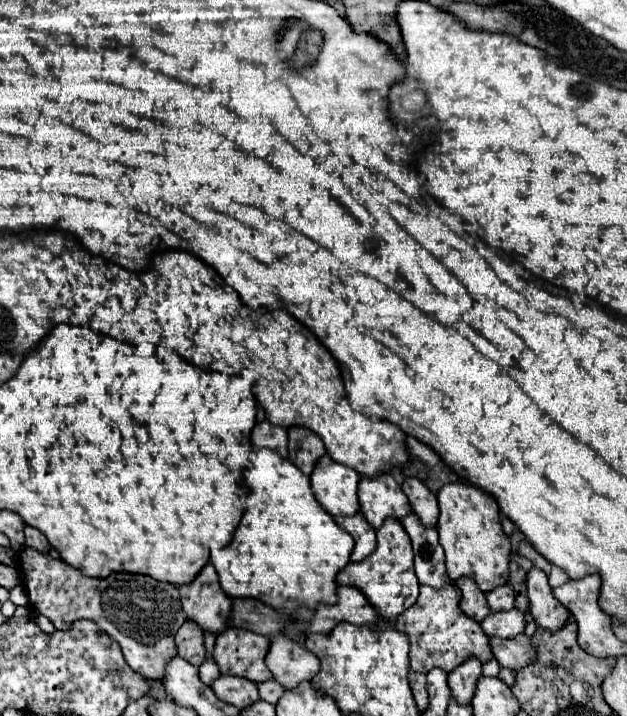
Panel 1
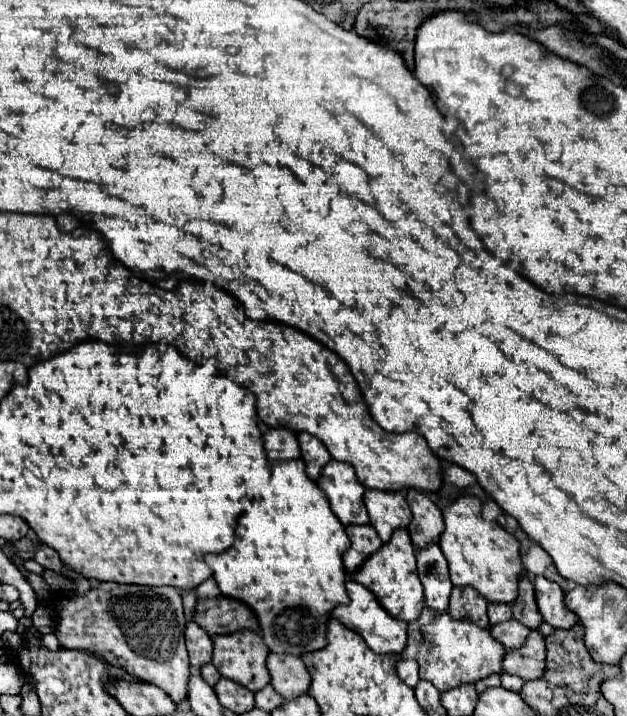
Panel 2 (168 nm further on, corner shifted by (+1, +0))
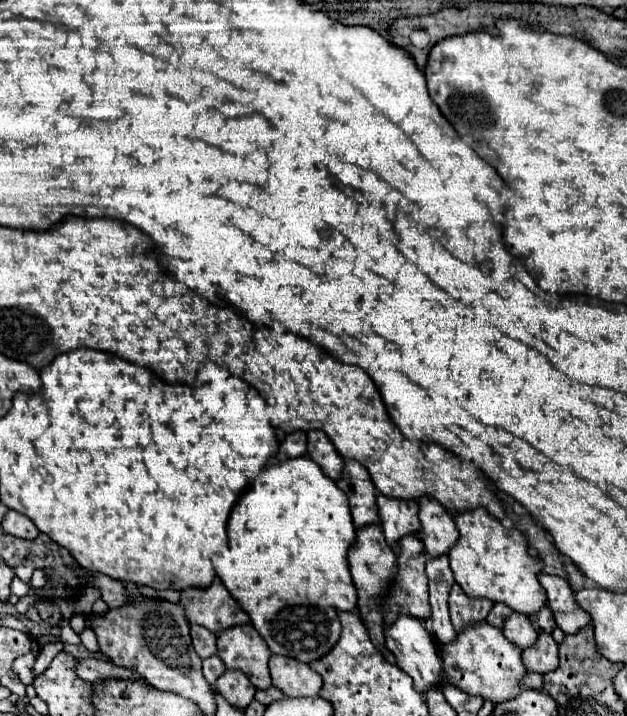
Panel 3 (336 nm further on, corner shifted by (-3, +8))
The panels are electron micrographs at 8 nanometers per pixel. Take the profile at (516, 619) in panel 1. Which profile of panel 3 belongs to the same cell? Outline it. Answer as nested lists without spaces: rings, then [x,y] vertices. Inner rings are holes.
[[[513,613],[501,627],[503,635],[513,641],[517,647],[525,649],[525,647],[531,647],[537,639],[537,631],[531,627],[529,619],[521,613]]]

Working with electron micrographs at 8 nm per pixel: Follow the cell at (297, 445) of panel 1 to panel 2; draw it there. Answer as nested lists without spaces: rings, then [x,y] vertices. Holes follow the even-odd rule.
[[[299,433],[297,439],[299,439],[299,445],[301,445],[301,459],[307,465],[307,475],[313,481],[317,481],[323,467],[331,461],[331,455],[325,449],[325,445],[319,439],[315,439],[313,435],[309,435],[309,433]]]

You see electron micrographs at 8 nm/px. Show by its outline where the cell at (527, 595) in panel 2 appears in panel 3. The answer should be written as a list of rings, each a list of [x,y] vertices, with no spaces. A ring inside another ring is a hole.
[[[543,605],[537,613],[529,615],[529,621],[533,623],[537,633],[551,633],[555,629],[555,619],[553,619],[553,613],[551,613],[549,605]]]

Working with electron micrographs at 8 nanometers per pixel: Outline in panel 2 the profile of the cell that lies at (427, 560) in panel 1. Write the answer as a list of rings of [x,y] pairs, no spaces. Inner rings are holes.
[[[429,545],[427,549],[417,551],[417,573],[425,587],[425,601],[435,609],[435,613],[443,613],[449,605],[449,595],[453,583],[449,579],[447,561],[437,545]]]

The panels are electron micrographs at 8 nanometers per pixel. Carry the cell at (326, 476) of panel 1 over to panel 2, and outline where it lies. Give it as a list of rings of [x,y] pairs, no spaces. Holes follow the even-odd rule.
[[[335,459],[329,461],[317,485],[325,491],[333,513],[343,525],[369,523],[369,515],[363,503],[365,487],[357,481],[355,471],[349,463],[341,463]]]

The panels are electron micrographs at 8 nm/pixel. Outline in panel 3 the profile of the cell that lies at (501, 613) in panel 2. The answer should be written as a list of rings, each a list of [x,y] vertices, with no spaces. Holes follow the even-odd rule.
[[[495,603],[493,609],[491,609],[491,613],[487,615],[487,621],[489,621],[491,625],[495,625],[495,627],[501,627],[503,621],[505,621],[511,613],[513,613],[513,609],[507,607],[505,603]]]

